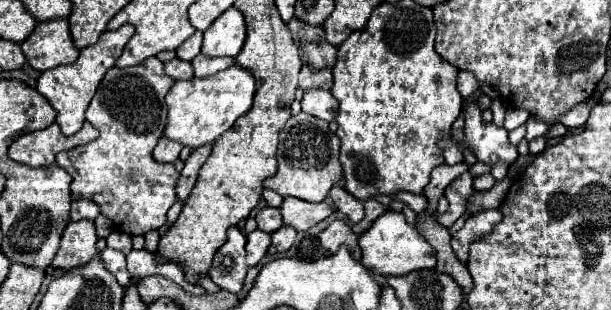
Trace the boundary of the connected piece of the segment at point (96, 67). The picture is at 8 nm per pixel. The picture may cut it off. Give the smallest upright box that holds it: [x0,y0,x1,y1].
[36,24,134,136]

